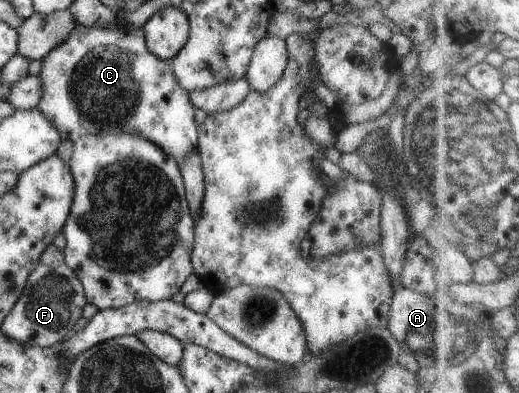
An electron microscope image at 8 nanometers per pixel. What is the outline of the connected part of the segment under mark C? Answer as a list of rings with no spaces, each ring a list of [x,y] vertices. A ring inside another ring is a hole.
[[[76,23],[72,31],[56,44],[48,53],[44,55],[40,62],[40,71],[38,77],[41,83],[41,98],[36,104],[36,109],[54,126],[61,138],[73,142],[75,139],[82,137],[84,134],[134,134],[142,139],[148,140],[150,143],[157,145],[163,149],[166,155],[173,157],[177,165],[180,164],[187,155],[193,150],[197,151],[197,124],[193,120],[193,105],[189,100],[188,93],[177,84],[176,78],[173,76],[170,63],[167,60],[158,59],[153,56],[147,49],[145,44],[145,35],[142,26],[130,26],[127,28],[122,26],[108,26],[107,28],[89,28]]]

